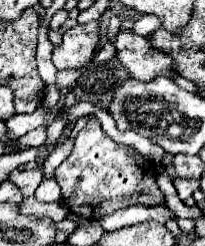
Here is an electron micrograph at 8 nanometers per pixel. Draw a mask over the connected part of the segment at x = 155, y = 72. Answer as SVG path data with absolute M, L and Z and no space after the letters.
M119 30L113 46L117 50L115 58L135 78L151 80L151 76L173 76L171 58L155 50L147 38L131 30Z

